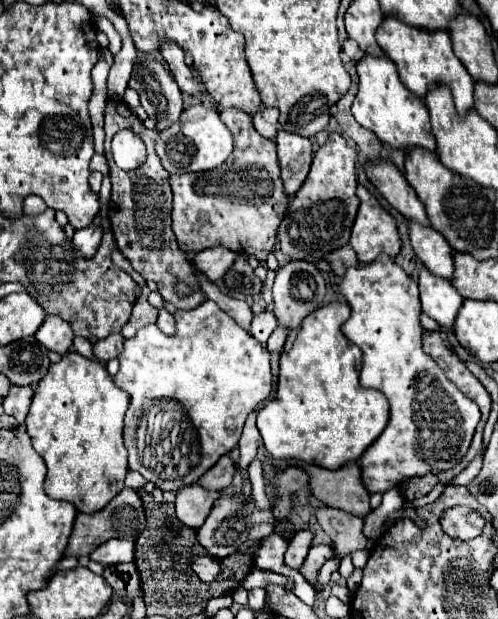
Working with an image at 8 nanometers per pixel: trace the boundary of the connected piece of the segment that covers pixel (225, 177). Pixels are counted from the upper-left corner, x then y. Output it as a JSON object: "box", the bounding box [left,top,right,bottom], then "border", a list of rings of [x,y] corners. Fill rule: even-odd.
{"box":[171,109,289,261],"border":[[[221,109],[221,121],[235,139],[235,155],[213,171],[171,175],[173,232],[185,253],[221,245],[265,261],[267,253],[273,251],[277,227],[289,203],[279,179],[277,145],[273,139],[259,135],[243,109]],[[229,175],[235,175],[235,179],[231,181]]]}

